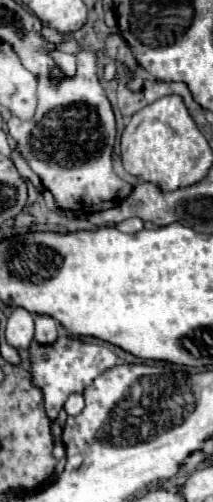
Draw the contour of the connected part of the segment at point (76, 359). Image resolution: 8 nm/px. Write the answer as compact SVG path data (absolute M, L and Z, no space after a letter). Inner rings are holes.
M59 337L57 343L49 347L41 347L39 343L33 341L29 353L33 367L33 383L37 383L37 387L43 389L45 411L51 421L57 419L59 411L63 409L63 403L71 393L83 393L83 389L91 385L95 377L99 377L105 369L111 369L119 363L117 355L111 349L95 343L83 343L73 337Z

